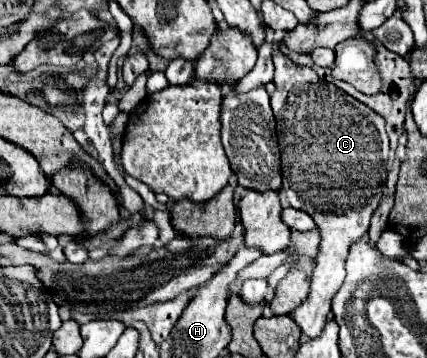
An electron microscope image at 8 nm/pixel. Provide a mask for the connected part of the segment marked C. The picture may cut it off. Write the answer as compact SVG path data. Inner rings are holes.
M273 48L275 92L271 108L281 148L283 192L289 204L307 212L319 230L321 242L311 274L309 296L289 316L305 338L321 334L331 312L331 298L345 280L345 258L351 242L369 230L369 220L385 194L389 140L385 120L337 86L319 80L311 68L289 60Z

